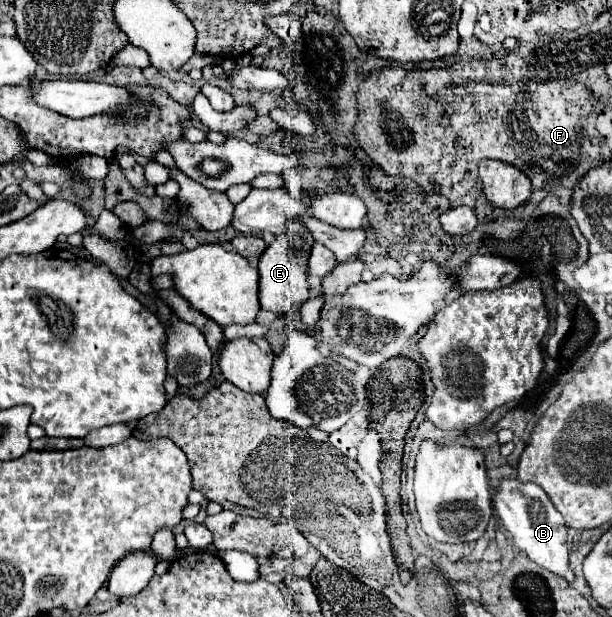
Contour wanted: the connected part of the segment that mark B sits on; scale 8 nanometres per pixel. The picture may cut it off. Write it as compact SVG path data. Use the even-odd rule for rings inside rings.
M505 476L501 478L497 494L493 496L493 508L507 532L513 536L517 548L521 548L539 566L567 578L567 582L573 582L575 576L567 564L567 526L561 512L557 512L553 502L549 502L549 496L545 490L541 490L541 486Z

